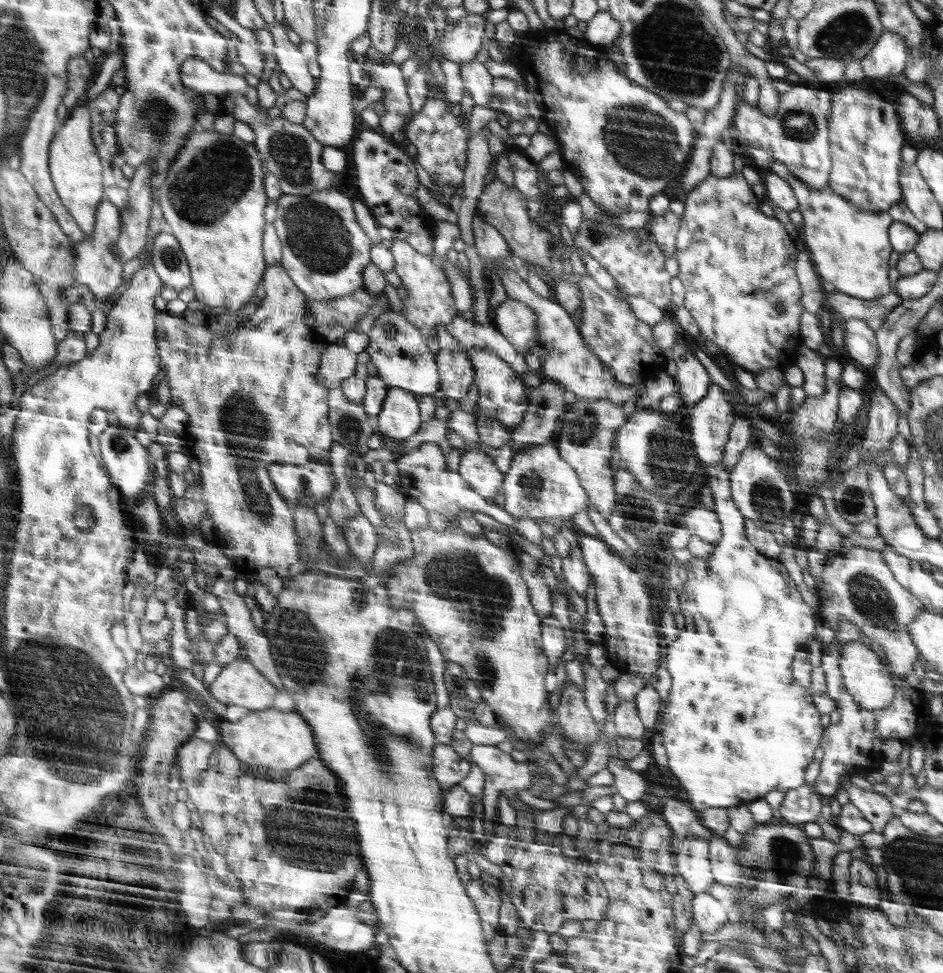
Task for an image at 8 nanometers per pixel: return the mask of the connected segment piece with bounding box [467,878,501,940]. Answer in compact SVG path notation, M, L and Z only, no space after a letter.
M471 879L467 885L468 894L475 899L475 905L483 922L484 934L490 940L499 934L501 926L498 924L498 912L500 910L500 895L497 887L482 881L482 879Z

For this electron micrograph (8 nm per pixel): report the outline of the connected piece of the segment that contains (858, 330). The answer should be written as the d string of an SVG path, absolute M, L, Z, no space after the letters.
M846 319L843 334L844 348L850 359L857 361L867 369L873 369L880 356L875 331L864 320Z

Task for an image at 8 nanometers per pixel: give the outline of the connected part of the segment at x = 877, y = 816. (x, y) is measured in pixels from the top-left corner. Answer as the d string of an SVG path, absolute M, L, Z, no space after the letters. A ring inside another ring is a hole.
M849 780L847 785L840 785L840 790L845 788L850 802L862 811L864 818L869 820L872 831L882 832L883 828L895 817L895 809L888 801L888 795L876 793L853 785Z

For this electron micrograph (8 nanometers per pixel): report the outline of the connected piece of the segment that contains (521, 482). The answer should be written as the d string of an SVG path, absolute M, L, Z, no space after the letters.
M551 440L533 444L514 454L501 494L505 498L504 510L517 519L548 517L570 520L575 514L587 513L589 501L574 468L559 455Z

